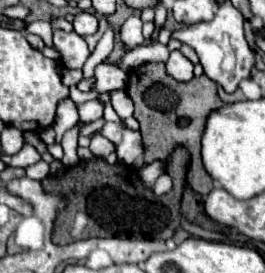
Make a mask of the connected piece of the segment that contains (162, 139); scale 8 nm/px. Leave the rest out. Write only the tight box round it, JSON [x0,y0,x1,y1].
[126,62,226,196]

